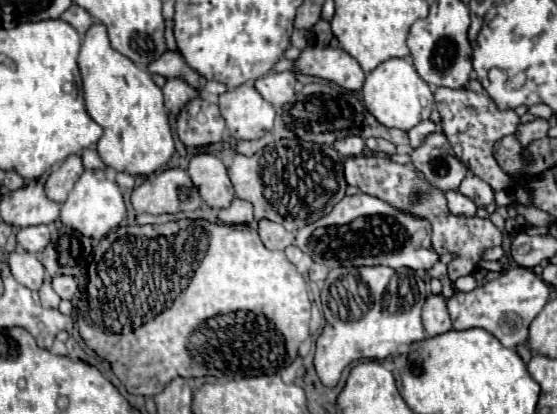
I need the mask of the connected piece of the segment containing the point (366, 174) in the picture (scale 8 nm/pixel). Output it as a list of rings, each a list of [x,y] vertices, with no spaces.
[[[361,155],[361,157],[347,157],[345,161],[345,179],[349,185],[359,187],[367,195],[375,195],[387,203],[391,203],[397,209],[403,209],[407,213],[413,213],[417,217],[425,217],[433,225],[433,249],[437,253],[453,253],[453,261],[449,267],[449,279],[457,281],[463,275],[471,275],[479,261],[483,259],[483,253],[499,243],[503,243],[503,231],[497,229],[489,219],[479,217],[455,217],[447,209],[447,201],[443,197],[443,191],[429,185],[421,173],[413,165],[401,165],[391,161],[387,155]]]

